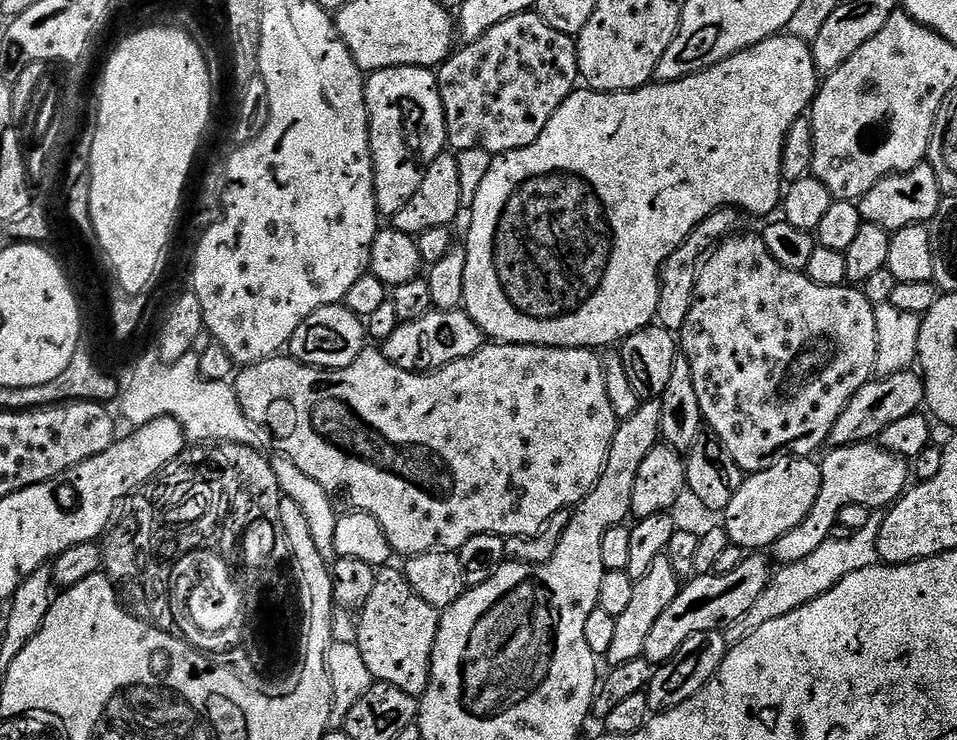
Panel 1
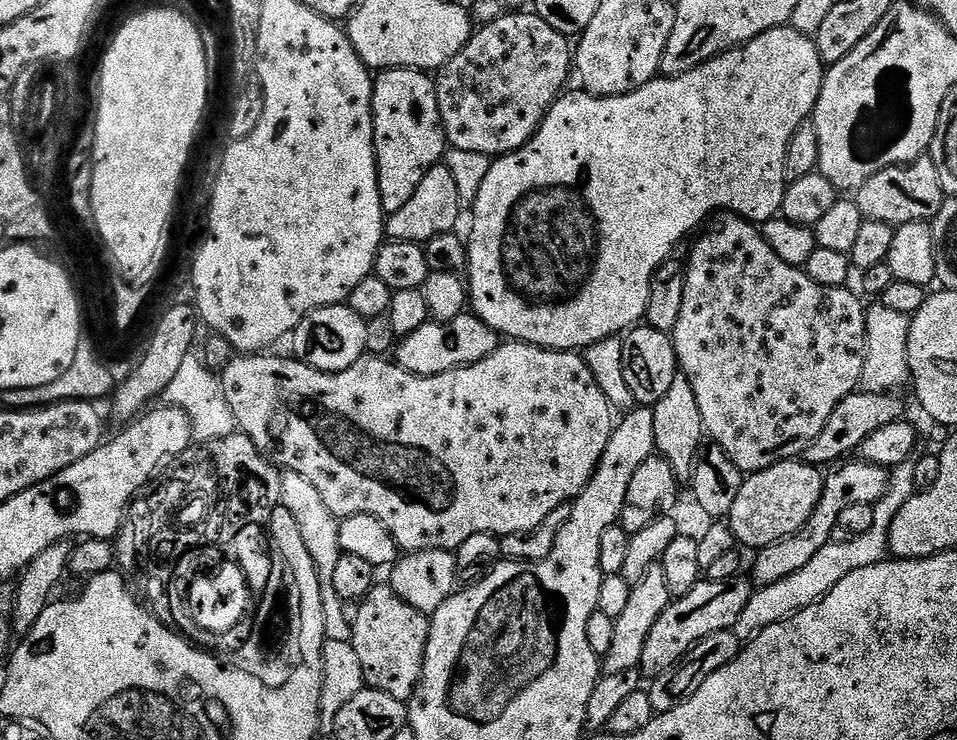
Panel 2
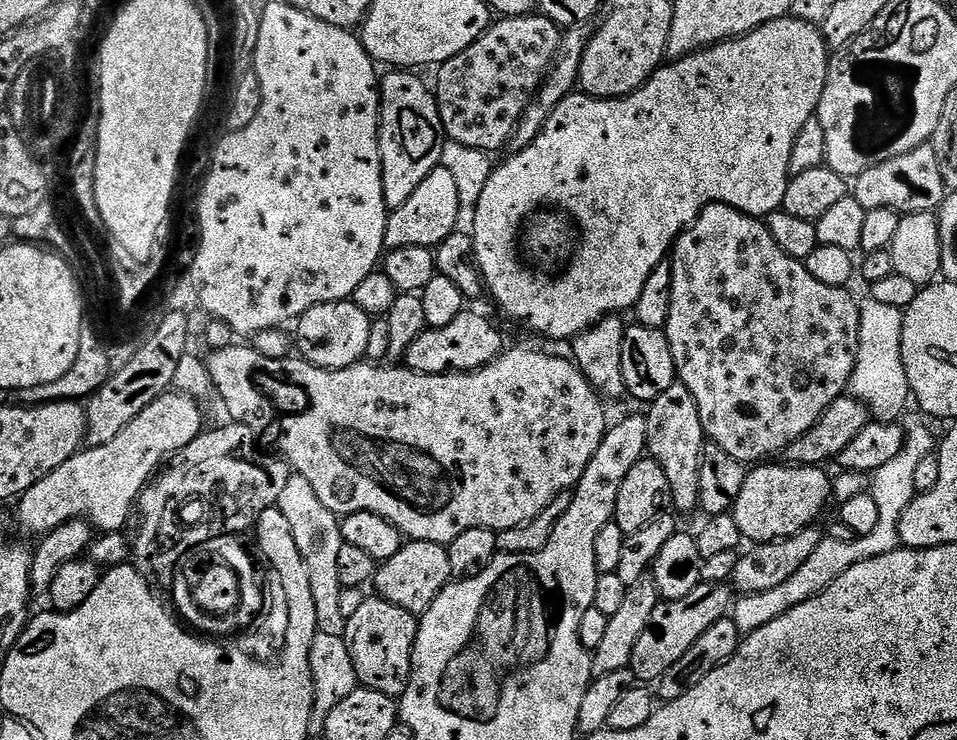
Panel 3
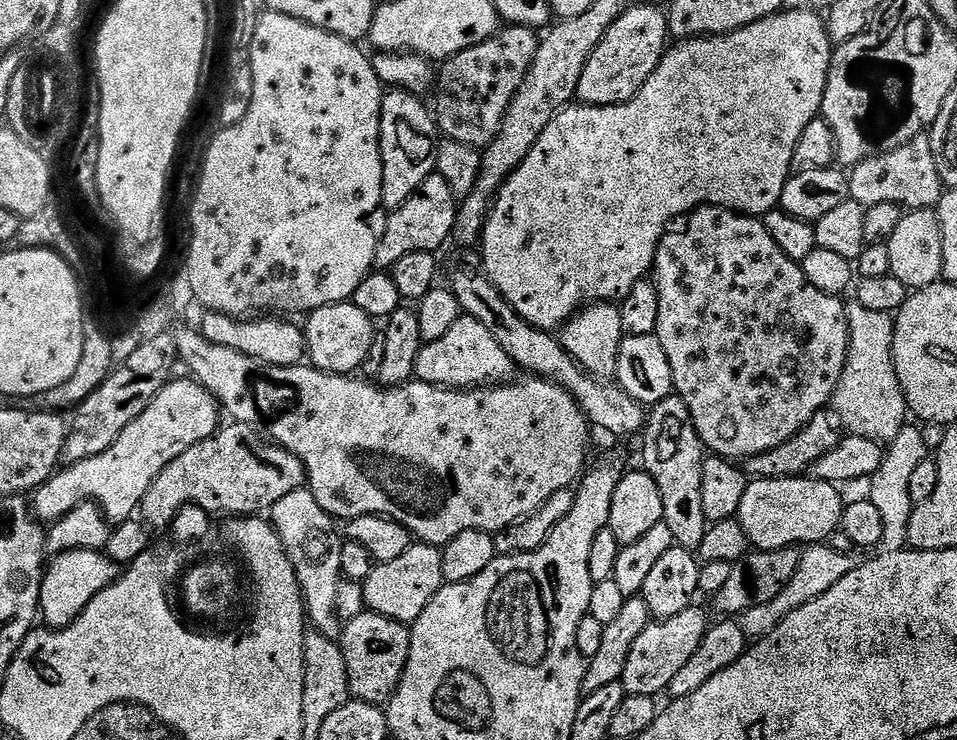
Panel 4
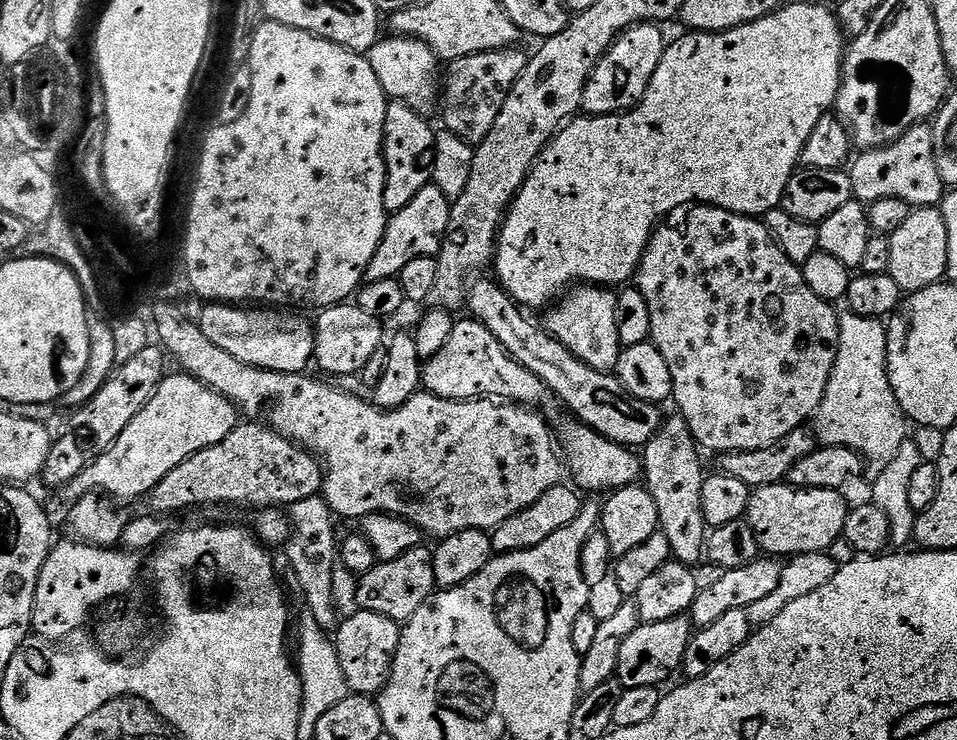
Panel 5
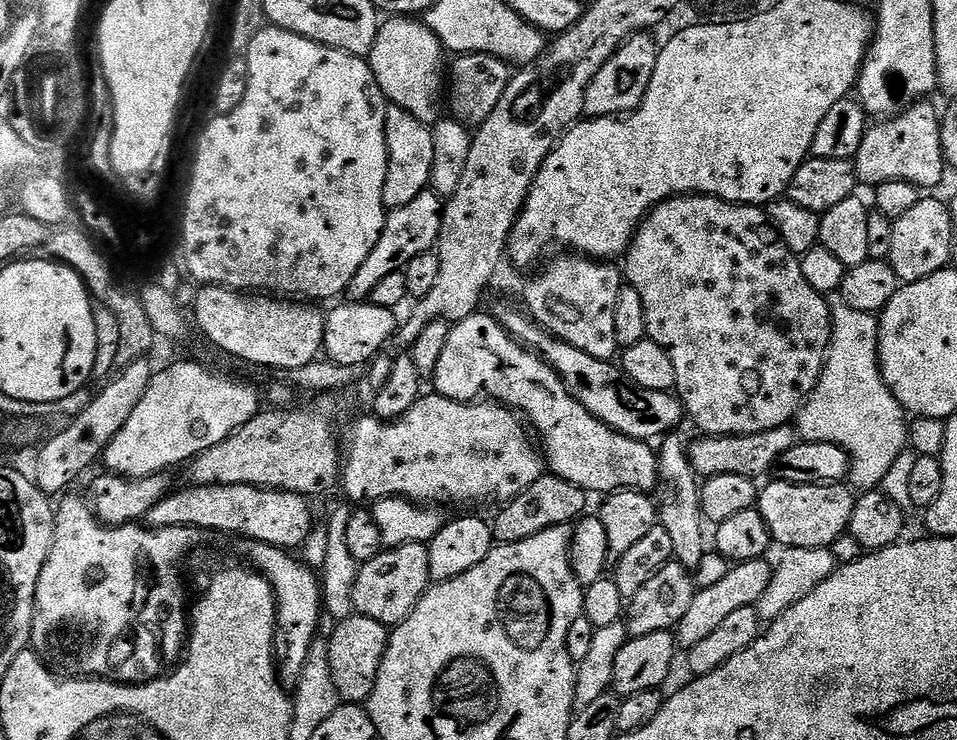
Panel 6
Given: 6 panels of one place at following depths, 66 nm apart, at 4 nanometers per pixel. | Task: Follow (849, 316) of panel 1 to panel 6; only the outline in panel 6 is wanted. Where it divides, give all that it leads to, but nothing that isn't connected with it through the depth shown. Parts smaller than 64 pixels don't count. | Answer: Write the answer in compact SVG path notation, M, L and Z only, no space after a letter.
M677 194L670 200L664 200L645 215L633 234L632 242L622 257L622 276L627 287L638 290L642 307L646 310L647 339L653 340L662 346L662 350L666 350L666 354L670 354L676 379L675 395L684 405L687 419L692 419L701 428L701 433L709 436L749 436L783 428L799 413L822 374L824 361L828 359L828 344L832 341L832 311L828 309L827 299L816 292L810 282L806 282L800 269L800 256L784 245L768 221L768 213L763 207L732 204L716 196L699 194Z

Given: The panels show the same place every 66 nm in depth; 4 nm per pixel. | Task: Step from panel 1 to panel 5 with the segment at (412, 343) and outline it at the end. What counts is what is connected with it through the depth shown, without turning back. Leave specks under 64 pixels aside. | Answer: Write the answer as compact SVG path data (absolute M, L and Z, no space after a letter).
M475 318L468 320L457 319L452 326L452 333L440 349L427 357L422 368L422 384L429 392L436 393L437 396L456 398L464 394L476 394L479 388L504 388L507 384L512 384L512 390L517 395L517 399L526 402L536 402L546 393L546 384L535 371L524 366L515 366L513 357L508 355L508 351L490 334L490 330L485 324L480 323Z

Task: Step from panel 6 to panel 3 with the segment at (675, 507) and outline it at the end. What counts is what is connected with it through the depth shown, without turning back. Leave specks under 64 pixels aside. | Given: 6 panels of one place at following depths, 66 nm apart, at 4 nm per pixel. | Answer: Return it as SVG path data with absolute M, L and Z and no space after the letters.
M677 382L670 386L670 390L666 390L666 394L651 401L647 408L647 455L657 460L662 470L666 470L666 482L670 482L671 507L676 507L677 513L695 513L700 503L700 459L706 443L698 402L694 402L694 394L690 394L684 384Z

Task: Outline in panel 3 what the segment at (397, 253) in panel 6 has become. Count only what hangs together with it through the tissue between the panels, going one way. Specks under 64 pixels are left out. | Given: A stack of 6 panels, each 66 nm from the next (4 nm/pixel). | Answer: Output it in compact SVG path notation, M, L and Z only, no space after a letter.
M438 167L426 178L422 178L422 186L402 202L402 206L391 209L384 235L385 249L401 248L402 246L422 246L435 248L452 232L456 231L460 203L458 189L450 170Z

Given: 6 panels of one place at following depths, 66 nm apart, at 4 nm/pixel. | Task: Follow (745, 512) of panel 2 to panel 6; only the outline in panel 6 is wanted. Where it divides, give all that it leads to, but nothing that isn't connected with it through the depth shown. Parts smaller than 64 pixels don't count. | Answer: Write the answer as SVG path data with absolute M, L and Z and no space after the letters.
M777 478L772 482L759 489L758 510L777 545L784 548L831 549L832 543L848 532L848 523L856 505L851 487L840 482L791 484Z

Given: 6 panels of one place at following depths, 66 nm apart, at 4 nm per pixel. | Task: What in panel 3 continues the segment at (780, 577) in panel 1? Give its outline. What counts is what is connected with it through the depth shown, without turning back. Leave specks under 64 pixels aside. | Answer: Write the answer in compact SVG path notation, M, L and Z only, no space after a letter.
M918 410L907 411L901 417L900 425L904 432L905 442L902 450L887 464L881 466L871 473L869 481L869 491L872 493L874 502L878 507L878 526L870 530L870 534L847 538L848 540L828 540L821 539L819 546L806 558L806 562L795 574L790 574L782 586L774 586L774 590L766 590L765 593L754 593L752 595L741 595L735 601L730 613L731 619L735 620L741 634L747 634L774 622L782 614L786 614L794 606L806 602L812 596L817 596L826 586L830 586L850 566L858 562L866 562L870 558L878 558L882 554L890 554L895 548L901 547L898 526L906 506L918 494L914 488L914 473L917 465L926 457L933 455L936 448L936 437L925 425L927 419Z

